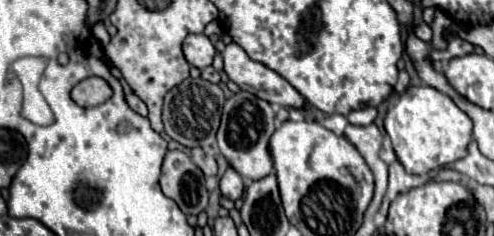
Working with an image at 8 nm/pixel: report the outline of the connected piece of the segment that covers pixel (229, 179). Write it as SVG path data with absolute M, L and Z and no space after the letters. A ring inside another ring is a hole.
M228 167L226 173L224 173L222 179L220 179L220 191L222 191L224 197L236 201L236 199L240 199L242 193L244 193L244 179L242 179L232 167Z

